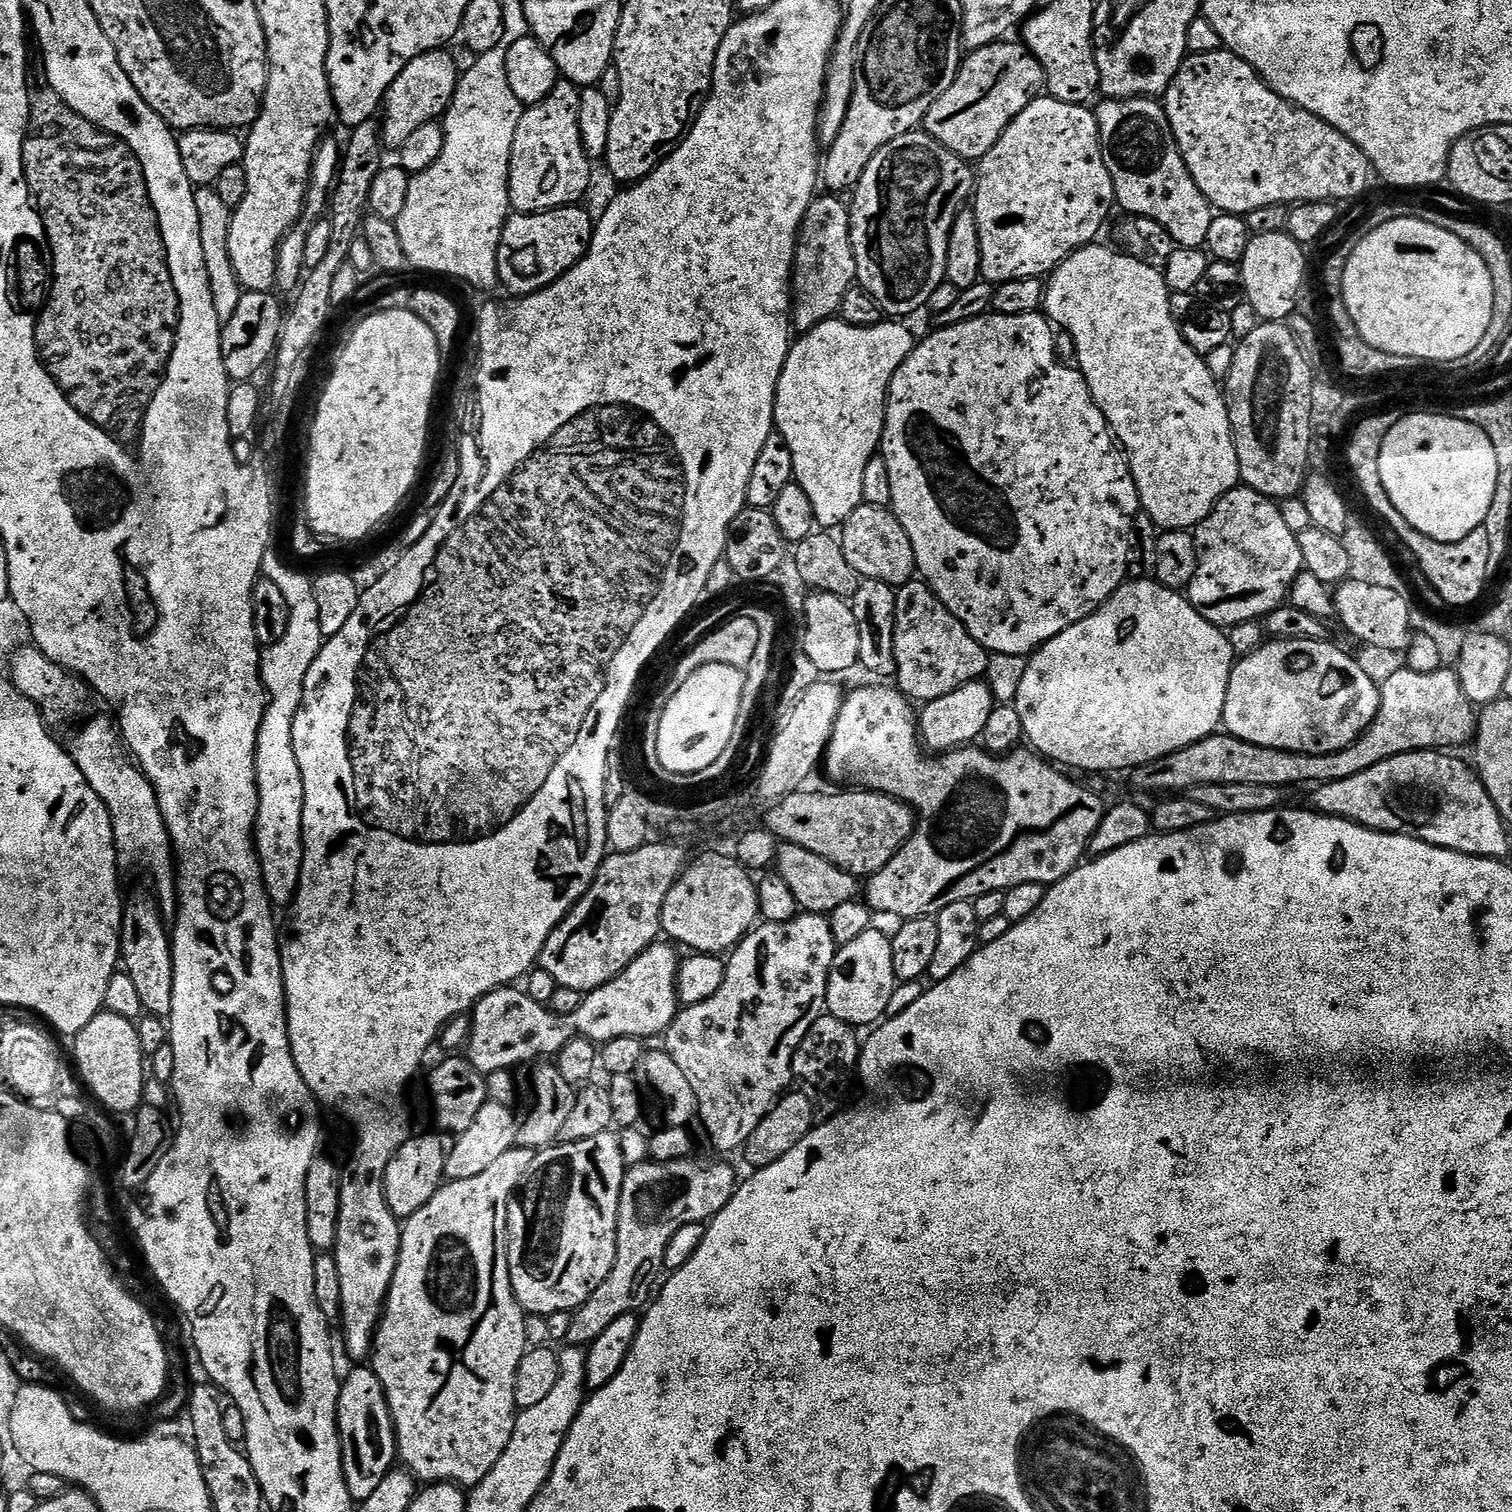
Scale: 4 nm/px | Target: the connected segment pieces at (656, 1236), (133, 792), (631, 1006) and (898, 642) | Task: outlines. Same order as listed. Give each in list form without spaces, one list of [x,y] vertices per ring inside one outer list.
[[[652,1158],[643,1164],[633,1164],[625,1171],[622,1198],[618,1202],[614,1266],[602,1286],[590,1294],[581,1308],[572,1312],[569,1345],[590,1345],[598,1334],[603,1334],[615,1320],[622,1318],[622,1314],[639,1313],[649,1303],[661,1279],[660,1271],[664,1268],[672,1239],[691,1224],[703,1225],[711,1221],[732,1201],[738,1187],[735,1170],[728,1164],[703,1164],[696,1159]]]
[[[96,714],[85,719],[75,729],[76,736],[66,740],[66,747],[78,770],[82,770],[86,782],[90,782],[94,794],[102,798],[110,814],[119,863],[137,864],[138,867],[145,868],[156,883],[155,895],[161,909],[172,914],[178,907],[178,880],[174,875],[172,839],[168,836],[166,822],[162,818],[162,810],[158,806],[158,798],[151,782],[130,759],[119,727],[113,717],[108,716]]]
[[[668,942],[652,944],[642,955],[634,958],[634,962],[630,962],[618,978],[587,993],[581,999],[578,1010],[565,1016],[558,1015],[551,1007],[534,1002],[523,987],[495,988],[482,997],[470,1013],[472,1032],[466,1043],[466,1058],[479,1072],[487,1074],[498,1070],[516,1070],[519,1064],[531,1065],[541,1057],[555,1057],[577,1037],[602,1046],[614,1038],[649,1038],[667,1033],[678,1011],[676,975],[682,956],[675,950]]]
[[[913,578],[906,584],[899,585],[896,593],[896,617],[894,618],[894,658],[896,659],[895,683],[901,692],[913,702],[927,702],[934,698],[942,698],[942,694],[950,694],[950,690],[958,690],[958,686],[966,686],[966,682],[981,679],[988,671],[989,651],[946,610],[946,606],[923,579]]]

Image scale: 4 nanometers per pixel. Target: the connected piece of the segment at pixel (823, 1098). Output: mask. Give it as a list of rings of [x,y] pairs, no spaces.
[[[830,1014],[819,1016],[794,1054],[792,1079],[798,1091],[812,1103],[817,1117],[831,1118],[845,1107],[844,1099],[848,1096],[852,1076],[854,1080],[857,1075],[862,1051],[862,1040],[856,1037],[856,1032],[853,1025]]]

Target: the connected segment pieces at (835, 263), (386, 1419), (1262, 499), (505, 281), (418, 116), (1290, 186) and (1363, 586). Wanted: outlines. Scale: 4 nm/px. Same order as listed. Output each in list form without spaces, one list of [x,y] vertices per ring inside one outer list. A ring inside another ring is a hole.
[[[820,194],[810,202],[796,239],[796,261],[792,263],[792,327],[803,334],[833,319],[842,298],[857,283],[852,249],[852,213],[836,194]]]
[[[356,1366],[356,1369],[348,1377],[346,1375],[343,1377],[340,1385],[340,1397],[338,1398],[338,1410],[336,1411],[336,1425],[340,1435],[342,1458],[344,1459],[346,1486],[350,1490],[353,1501],[359,1502],[370,1498],[370,1494],[374,1494],[377,1486],[384,1481],[386,1473],[393,1471],[398,1460],[396,1428],[392,1425],[392,1411],[388,1405],[382,1382],[371,1367]]]
[[[1247,486],[1231,488],[1230,491],[1216,503],[1212,513],[1210,513],[1202,523],[1196,525],[1194,535],[1196,538],[1198,566],[1194,570],[1194,578],[1188,583],[1186,595],[1189,602],[1198,610],[1198,614],[1202,614],[1202,618],[1206,618],[1206,622],[1217,624],[1219,628],[1225,630],[1234,627],[1236,624],[1241,624],[1242,622],[1267,618],[1275,608],[1279,608],[1281,604],[1289,599],[1292,583],[1298,578],[1300,572],[1305,571],[1304,559],[1302,558],[1302,546],[1298,546],[1298,533],[1294,530],[1289,530],[1286,526],[1286,522],[1280,513],[1279,503],[1273,500],[1271,496],[1258,494],[1258,490],[1254,490]]]
[[[583,206],[550,208],[546,212],[516,212],[504,224],[498,268],[500,284],[508,287],[513,297],[531,296],[549,288],[566,274],[588,252],[592,241],[594,216]]]
[[[448,50],[427,52],[414,58],[414,62],[410,62],[410,66],[398,74],[382,105],[382,139],[385,145],[389,149],[398,150],[406,138],[412,137],[422,126],[439,121],[452,105],[460,77]]]
[[[1221,50],[1185,56],[1162,103],[1198,190],[1202,190],[1208,203],[1221,213],[1247,214],[1275,204],[1295,206],[1323,200],[1356,200],[1367,190],[1368,179],[1373,179],[1374,172],[1366,154],[1362,154],[1350,138],[1314,114],[1284,100],[1252,65],[1234,52]]]
[[[1347,579],[1335,589],[1335,593],[1335,617],[1344,623],[1345,630],[1354,639],[1361,640],[1361,645],[1377,647],[1379,651],[1407,653],[1414,635],[1414,616],[1412,620],[1412,608],[1403,591],[1395,592],[1385,587]]]

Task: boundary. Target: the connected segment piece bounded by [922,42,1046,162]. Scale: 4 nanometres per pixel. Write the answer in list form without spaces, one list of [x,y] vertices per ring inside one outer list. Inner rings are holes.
[[[997,42],[969,51],[960,65],[960,73],[954,78],[954,86],[950,86],[934,106],[930,106],[924,119],[923,131],[966,161],[979,162],[992,149],[994,142],[1002,138],[1006,126],[1010,126],[1010,122],[1014,122],[1014,118],[1018,118],[1018,114],[1022,114],[1022,110],[1026,110],[1026,106],[1045,91],[1046,73],[1038,58],[1023,43],[1008,43]]]

